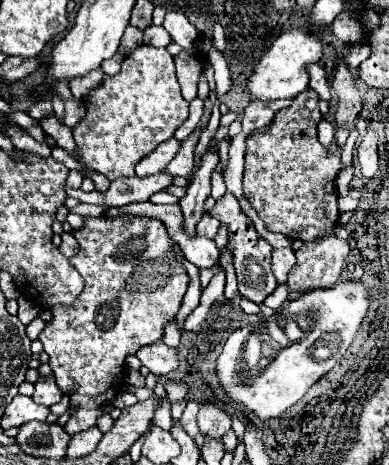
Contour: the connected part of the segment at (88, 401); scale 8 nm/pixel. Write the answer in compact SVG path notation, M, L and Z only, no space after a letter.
M101 216L101 218L85 218L85 220L83 220L83 226L81 226L79 230L75 230L73 236L77 238L81 250L79 250L79 254L77 254L75 258L71 258L71 264L73 264L73 266L81 272L81 276L85 278L85 288L83 288L79 300L75 300L69 308L61 308L61 306L51 308L53 320L45 326L45 330L43 330L41 336L39 336L39 340L41 340L43 346L45 346L45 352L51 356L49 366L51 366L51 370L53 370L55 380L57 380L57 386L59 386L63 392L67 392L67 390L73 390L73 392L75 392L75 394L71 394L71 406L75 406L77 410L73 410L71 420L65 424L65 430L71 432L71 436L77 434L77 432L83 432L83 430L87 430L87 428L93 428L93 426L97 424L99 414L103 414L103 412L101 412L101 406L107 404L107 402L111 402L111 400L117 396L117 392L119 392L125 384L125 382L123 382L123 376L125 376L125 356L127 356L127 354L135 354L139 348L149 346L149 344L157 342L157 340L163 336L163 328L175 318L175 314L177 314L177 310L179 310L179 306L181 306L181 300L183 300L183 296L185 296L185 292L187 292L187 286L189 286L189 282L191 282L191 278L189 278L185 266L183 266L183 264L179 262L179 258L177 258L177 252L173 252L173 240L169 238L165 224L163 224L161 220L157 220L157 218L149 218L149 216L115 216L115 218L109 218L109 216L105 218L105 216Z

